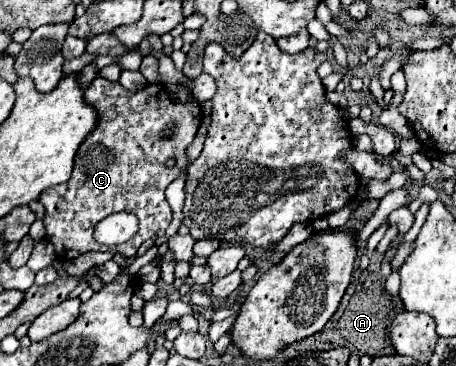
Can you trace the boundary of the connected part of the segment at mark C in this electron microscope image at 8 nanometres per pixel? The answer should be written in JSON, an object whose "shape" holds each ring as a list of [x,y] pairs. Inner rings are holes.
{"shape":[[[96,78],[92,80],[92,84],[86,88],[84,98],[88,104],[92,104],[98,110],[100,122],[98,128],[82,142],[82,146],[78,148],[78,154],[74,158],[74,172],[72,178],[60,188],[60,186],[52,186],[46,188],[40,194],[40,202],[46,208],[46,216],[44,216],[44,226],[46,226],[46,238],[48,242],[54,246],[56,256],[60,260],[74,260],[80,254],[86,252],[120,252],[124,256],[134,256],[138,246],[148,240],[148,238],[156,238],[160,230],[166,230],[170,220],[172,220],[172,208],[168,206],[166,198],[164,198],[164,190],[166,186],[176,180],[188,166],[188,156],[186,150],[192,144],[198,126],[202,122],[202,110],[200,104],[196,102],[188,102],[188,104],[180,104],[180,102],[172,102],[172,98],[166,94],[166,88],[160,84],[148,84],[142,90],[130,92],[126,88],[120,86],[120,82],[110,82],[104,78]],[[168,122],[176,122],[176,130],[174,136],[168,140],[162,140],[158,134],[164,130],[164,126]],[[168,158],[176,158],[176,166],[172,170],[168,170],[164,166],[164,162]],[[114,212],[130,212],[138,218],[140,226],[138,226],[138,234],[134,234],[132,240],[128,240],[126,244],[118,244],[118,246],[106,246],[106,244],[98,244],[92,236],[94,226],[104,218],[110,216]]]}

